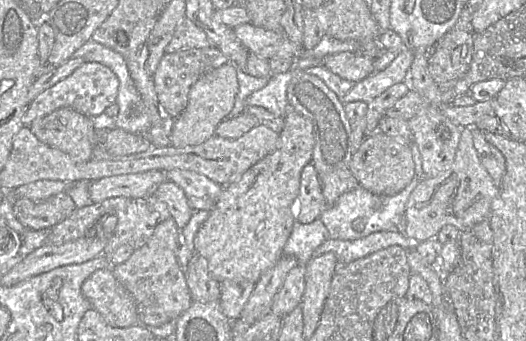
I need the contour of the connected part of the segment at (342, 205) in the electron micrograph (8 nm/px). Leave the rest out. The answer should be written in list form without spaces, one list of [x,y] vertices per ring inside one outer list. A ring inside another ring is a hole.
[[[423,175],[414,176],[411,183],[394,196],[379,196],[359,186],[339,196],[333,205],[329,205],[321,214],[332,239],[356,240],[378,231],[404,231],[404,217],[407,200],[420,182]]]

